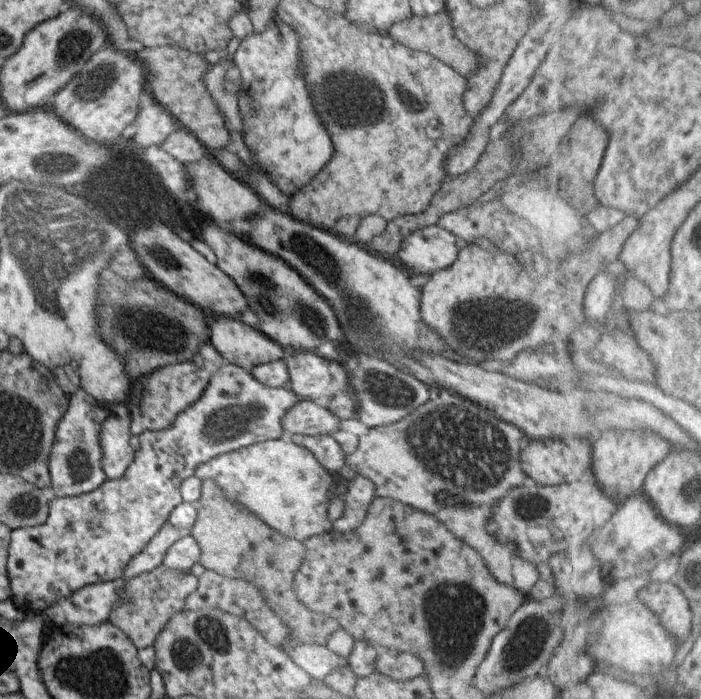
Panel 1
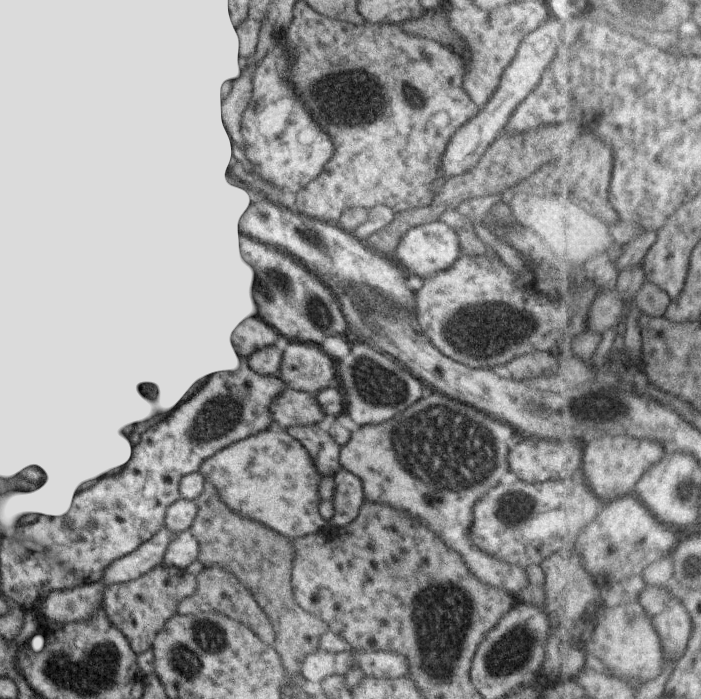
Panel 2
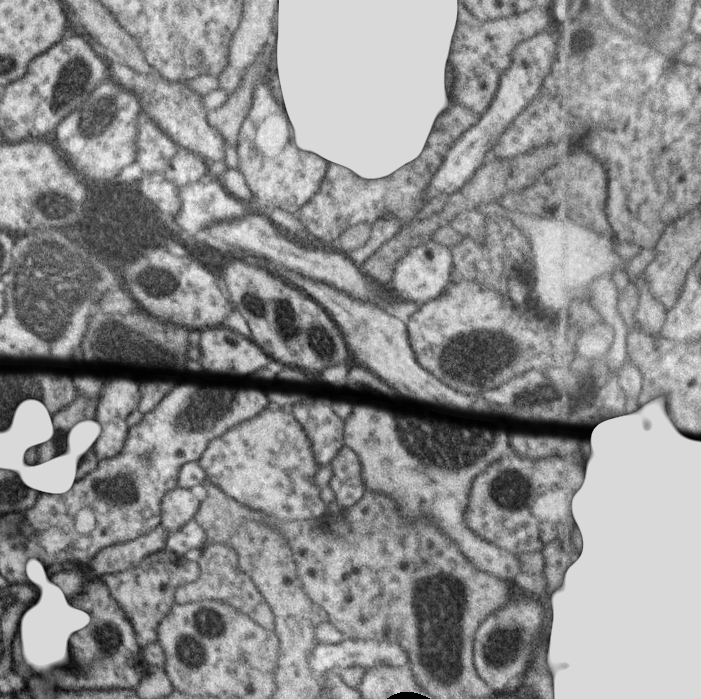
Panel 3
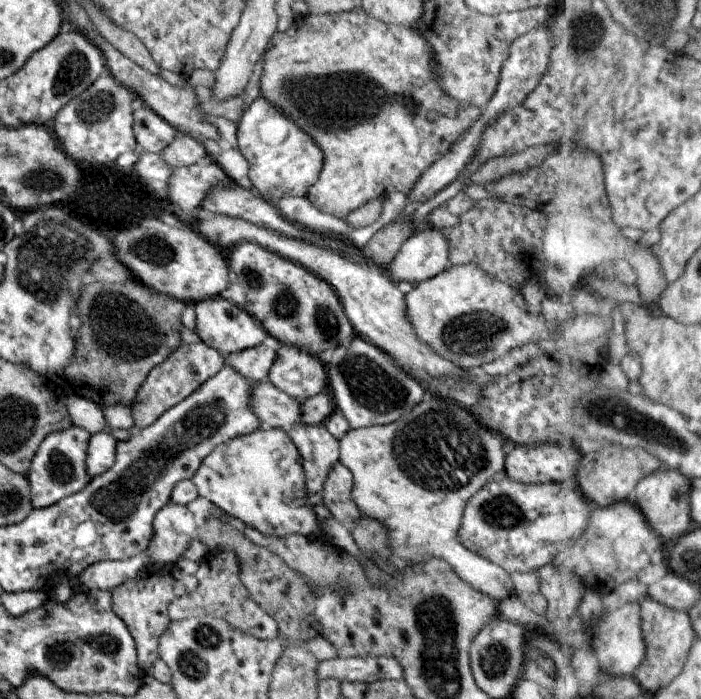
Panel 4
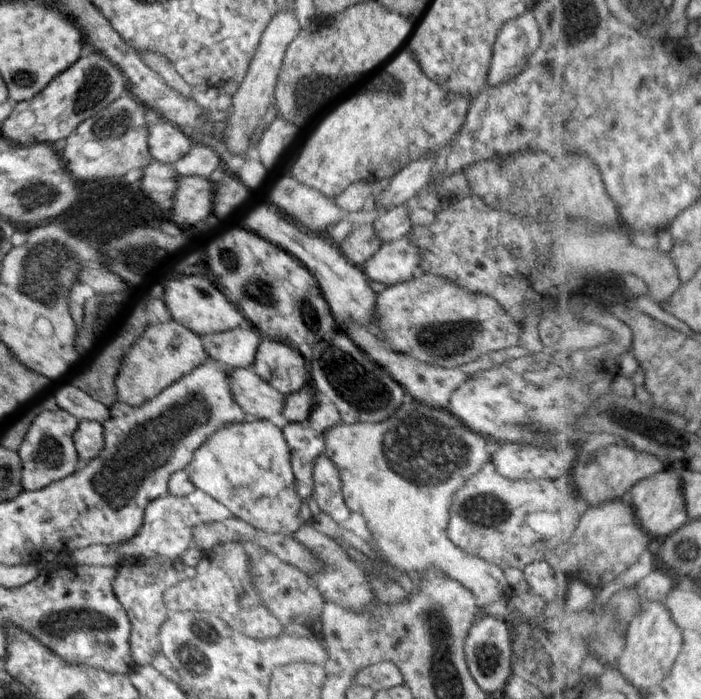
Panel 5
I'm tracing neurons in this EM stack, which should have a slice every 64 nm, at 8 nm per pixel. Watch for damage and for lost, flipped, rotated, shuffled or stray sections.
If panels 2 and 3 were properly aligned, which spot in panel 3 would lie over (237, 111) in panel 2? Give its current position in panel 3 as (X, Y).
(236, 120)

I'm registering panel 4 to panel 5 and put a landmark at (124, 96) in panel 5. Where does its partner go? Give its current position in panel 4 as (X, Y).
(102, 79)

